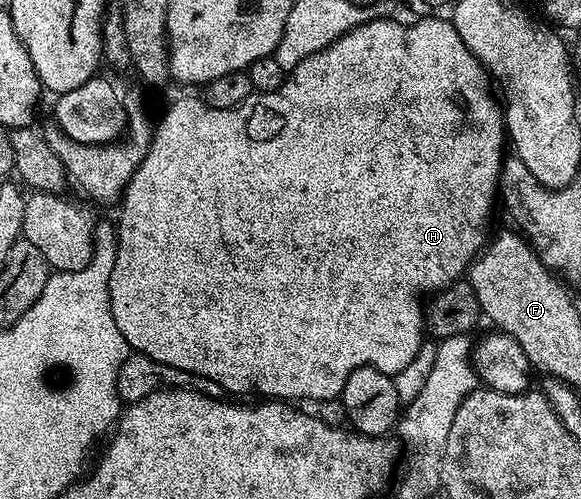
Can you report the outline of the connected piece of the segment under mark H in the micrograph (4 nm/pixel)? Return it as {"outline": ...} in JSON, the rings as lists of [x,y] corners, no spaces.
{"outline":[[[373,17],[373,18],[372,18],[372,19],[371,19],[371,20],[369,20],[369,21],[366,21],[366,22],[364,22],[364,23],[363,23],[363,24],[362,24],[362,25],[360,25],[360,26],[355,26],[355,28],[354,28],[354,29],[352,29],[352,30],[351,30],[351,31],[350,31],[350,32],[346,32],[346,33],[345,33],[345,34],[343,34],[343,35],[342,35],[342,36],[341,36],[341,37],[340,37],[340,38],[339,38],[339,39],[338,39],[338,40],[334,40],[334,44],[330,44],[330,45],[329,45],[329,46],[328,46],[328,47],[326,47],[326,49],[324,49],[324,50],[323,50],[323,51],[322,51],[322,52],[318,52],[318,53],[317,53],[317,54],[315,54],[315,55],[314,55],[314,56],[310,56],[310,57],[309,57],[309,58],[307,58],[307,59],[306,59],[306,60],[302,60],[302,64],[298,64],[298,65],[297,65],[297,66],[295,66],[295,68],[293,68],[293,69],[292,69],[292,70],[291,70],[291,72],[290,72],[290,73],[289,73],[289,74],[288,74],[288,75],[287,75],[287,77],[285,77],[285,79],[284,79],[284,82],[283,82],[283,84],[282,84],[282,85],[280,85],[280,87],[278,87],[278,89],[276,89],[276,90],[275,90],[275,91],[274,91],[274,92],[270,92],[270,93],[269,93],[269,94],[261,94],[261,93],[259,93],[259,92],[253,92],[253,94],[252,94],[252,95],[250,95],[250,97],[248,97],[248,98],[247,98],[247,99],[246,99],[246,101],[244,101],[244,103],[243,103],[243,104],[241,104],[241,105],[240,105],[240,106],[235,106],[235,107],[234,107],[234,109],[232,109],[232,110],[215,110],[215,109],[214,109],[214,108],[210,108],[210,107],[209,107],[209,106],[206,106],[206,105],[205,105],[205,104],[204,104],[204,99],[203,99],[203,97],[200,97],[200,96],[196,96],[196,98],[188,98],[188,99],[186,99],[186,100],[185,100],[185,102],[172,102],[172,103],[170,103],[170,104],[169,104],[169,106],[168,106],[168,111],[166,111],[166,112],[165,112],[165,114],[164,114],[164,115],[162,115],[162,116],[161,116],[161,118],[160,118],[160,122],[159,122],[159,118],[158,118],[158,121],[157,121],[157,122],[156,122],[156,123],[155,123],[155,126],[154,126],[154,129],[153,129],[153,131],[152,131],[152,143],[151,143],[151,144],[150,144],[150,148],[149,148],[149,149],[148,149],[148,151],[147,151],[147,152],[146,152],[146,156],[145,156],[145,157],[144,157],[144,159],[143,159],[143,160],[142,160],[142,164],[141,164],[141,165],[140,165],[140,167],[139,167],[139,168],[138,168],[138,169],[136,169],[136,171],[135,171],[135,172],[134,172],[134,176],[133,176],[133,177],[132,177],[132,179],[131,179],[131,180],[130,180],[130,184],[129,184],[129,185],[128,185],[128,186],[127,186],[127,188],[125,188],[125,189],[124,189],[124,192],[123,192],[123,195],[122,195],[122,197],[121,197],[121,198],[120,198],[120,199],[119,199],[119,202],[118,202],[118,207],[119,207],[119,206],[120,206],[120,222],[119,222],[119,221],[117,221],[117,222],[116,222],[116,223],[115,223],[115,228],[116,228],[116,259],[115,259],[115,260],[114,260],[114,272],[110,272],[110,284],[109,284],[109,285],[108,285],[108,291],[109,291],[109,292],[110,292],[110,308],[111,308],[111,309],[112,309],[112,315],[113,315],[113,316],[114,316],[114,324],[118,324],[118,332],[122,332],[122,336],[126,336],[126,340],[127,340],[127,341],[128,341],[128,344],[129,344],[129,347],[131,347],[131,349],[132,349],[132,350],[133,350],[133,351],[135,351],[135,353],[137,353],[137,354],[145,354],[145,356],[146,356],[146,357],[148,357],[148,358],[153,358],[153,359],[154,359],[154,360],[155,360],[155,361],[156,361],[156,362],[161,362],[161,363],[162,363],[162,364],[166,364],[166,365],[167,365],[167,366],[173,366],[173,367],[174,367],[174,368],[178,368],[178,369],[179,369],[179,370],[181,370],[181,371],[182,371],[182,372],[190,372],[190,373],[191,373],[191,374],[197,374],[197,376],[198,376],[198,377],[199,377],[199,378],[205,378],[205,379],[206,379],[206,380],[214,380],[214,384],[218,384],[218,385],[219,385],[219,386],[221,386],[221,387],[222,387],[222,388],[223,388],[223,390],[225,390],[225,391],[226,391],[226,392],[227,392],[227,393],[228,393],[228,394],[229,394],[229,395],[232,395],[232,396],[240,396],[240,395],[236,395],[236,394],[260,394],[260,395],[256,395],[256,396],[259,396],[259,397],[260,397],[260,398],[261,398],[261,399],[264,399],[264,400],[283,400],[283,401],[285,401],[285,402],[287,402],[287,403],[289,403],[289,404],[304,404],[304,403],[300,403],[300,402],[328,402],[328,401],[330,401],[330,400],[331,400],[331,398],[332,398],[332,401],[333,401],[333,400],[336,400],[336,399],[339,399],[339,396],[340,396],[340,393],[341,393],[341,392],[342,392],[342,388],[343,388],[343,387],[344,387],[344,385],[345,385],[345,384],[346,384],[346,380],[347,380],[347,379],[348,379],[348,377],[349,377],[349,376],[350,376],[350,372],[354,372],[354,371],[355,371],[355,370],[357,370],[357,369],[358,369],[358,368],[362,368],[362,367],[363,367],[363,366],[373,366],[373,367],[374,367],[374,368],[378,368],[378,372],[386,372],[386,373],[387,373],[387,374],[391,374],[391,375],[393,375],[393,376],[395,376],[395,374],[397,374],[397,373],[398,373],[398,372],[402,372],[402,368],[406,368],[406,364],[410,364],[410,360],[414,360],[414,356],[418,356],[418,348],[419,348],[419,347],[420,347],[420,345],[421,345],[421,344],[423,344],[423,343],[424,343],[424,341],[425,341],[425,340],[426,340],[426,331],[425,331],[425,329],[424,329],[424,311],[423,311],[423,309],[422,309],[422,299],[423,299],[423,298],[424,298],[424,297],[425,297],[425,296],[431,296],[431,295],[433,295],[433,294],[435,294],[435,293],[436,293],[436,291],[437,291],[437,290],[444,290],[444,289],[445,289],[445,288],[446,288],[446,287],[447,287],[447,286],[451,286],[451,285],[452,285],[452,283],[454,283],[454,282],[459,282],[459,281],[461,281],[461,279],[463,279],[463,278],[464,278],[464,277],[465,277],[465,274],[466,274],[466,271],[467,271],[467,269],[468,269],[468,267],[469,267],[469,266],[471,266],[471,265],[472,265],[472,263],[473,263],[473,262],[475,262],[475,261],[476,261],[476,259],[477,259],[477,257],[478,257],[478,255],[479,255],[479,253],[480,253],[480,251],[481,251],[481,249],[482,249],[482,247],[483,247],[483,246],[484,246],[484,245],[485,245],[485,242],[486,242],[486,237],[485,237],[485,238],[484,238],[484,229],[486,229],[486,228],[487,228],[487,226],[488,226],[488,213],[490,213],[490,212],[491,212],[491,210],[492,210],[492,198],[493,198],[493,202],[494,202],[494,199],[495,199],[495,198],[496,198],[496,197],[497,197],[497,194],[498,194],[498,187],[499,187],[499,184],[500,184],[500,167],[501,167],[501,166],[503,166],[503,165],[504,165],[504,160],[505,160],[505,157],[506,157],[506,151],[504,151],[504,146],[505,146],[505,150],[506,150],[506,131],[505,131],[505,128],[504,128],[504,116],[503,116],[503,113],[502,113],[502,106],[501,106],[501,103],[500,103],[500,102],[499,102],[499,101],[498,101],[498,98],[497,98],[497,95],[496,95],[496,94],[495,94],[495,93],[494,93],[494,90],[493,90],[493,87],[492,87],[492,86],[491,86],[491,85],[490,85],[490,75],[489,75],[489,73],[488,73],[488,71],[487,71],[487,70],[485,70],[485,68],[484,68],[484,66],[483,66],[483,64],[482,64],[482,63],[481,63],[481,62],[480,62],[480,61],[478,61],[478,60],[477,60],[477,59],[476,59],[476,57],[474,57],[474,55],[473,55],[473,54],[472,54],[472,53],[471,53],[471,52],[470,52],[470,48],[466,48],[466,44],[462,44],[462,40],[461,40],[461,39],[460,39],[460,37],[459,37],[459,36],[458,36],[458,32],[457,32],[457,31],[456,31],[456,30],[455,30],[455,29],[454,29],[454,28],[453,28],[453,26],[452,26],[452,24],[451,24],[451,21],[449,21],[449,19],[448,19],[448,18],[447,18],[447,17],[444,17],[444,18],[420,18],[420,19],[418,19],[418,20],[417,20],[417,22],[412,22],[412,23],[410,23],[410,24],[409,24],[409,26],[407,26],[407,24],[406,24],[406,23],[404,23],[404,22],[395,22],[395,20],[394,20],[394,19],[392,19],[392,18],[376,18],[376,19],[375,19],[375,18],[376,18],[376,17]]]}

